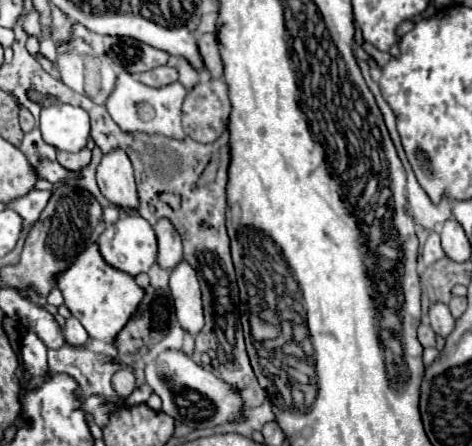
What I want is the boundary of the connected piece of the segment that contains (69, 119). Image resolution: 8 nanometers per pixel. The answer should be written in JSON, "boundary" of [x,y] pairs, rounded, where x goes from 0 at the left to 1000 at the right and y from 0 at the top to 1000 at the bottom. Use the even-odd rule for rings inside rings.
{"boundary":[[[117,231],[87,244],[83,289],[95,321],[125,339],[167,339],[189,307],[189,258],[172,240]]]}

